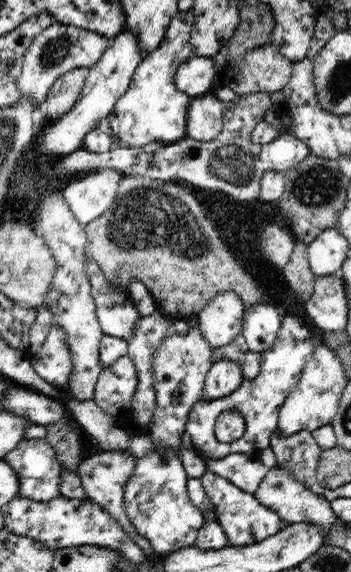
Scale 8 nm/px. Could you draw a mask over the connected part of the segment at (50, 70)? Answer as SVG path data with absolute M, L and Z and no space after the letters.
M53 23L46 27L35 41L26 49L22 61L22 72L17 78L17 87L24 95L30 95L39 104L46 101L49 87L57 77L77 68L90 68L99 61L103 52L109 47L111 39L74 25Z

